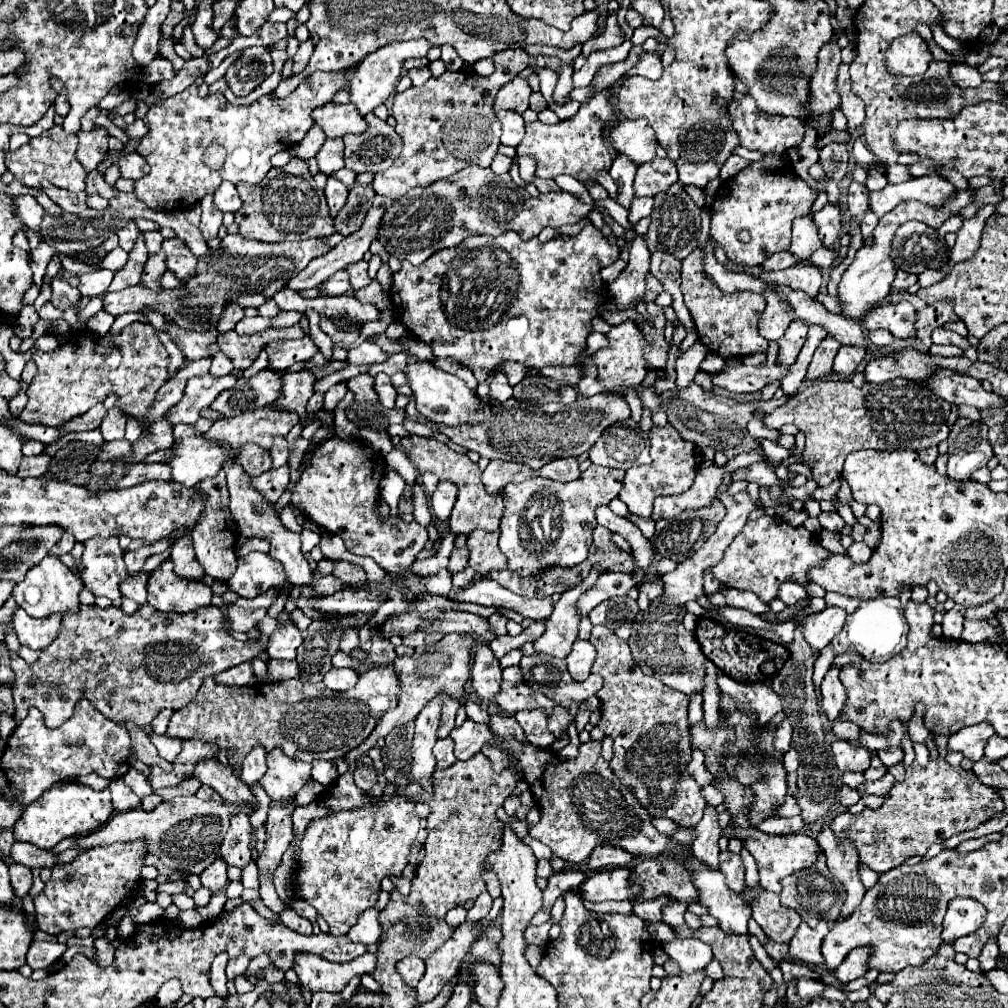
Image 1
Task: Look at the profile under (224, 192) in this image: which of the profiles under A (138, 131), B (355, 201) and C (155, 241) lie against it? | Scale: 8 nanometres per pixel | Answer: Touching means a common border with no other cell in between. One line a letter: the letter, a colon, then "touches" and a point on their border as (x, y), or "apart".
A: apart
B: apart
C: apart

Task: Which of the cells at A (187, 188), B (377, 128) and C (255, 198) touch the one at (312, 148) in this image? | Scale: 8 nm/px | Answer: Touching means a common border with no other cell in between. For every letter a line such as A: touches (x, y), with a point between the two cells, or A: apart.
A: touches (302, 138)
B: apart
C: touches (299, 158)

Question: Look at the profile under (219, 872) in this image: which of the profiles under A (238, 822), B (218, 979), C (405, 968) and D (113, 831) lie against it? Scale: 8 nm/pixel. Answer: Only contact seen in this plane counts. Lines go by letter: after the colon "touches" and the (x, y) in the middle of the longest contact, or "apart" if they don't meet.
A: touches (223, 860)
B: apart
C: apart
D: touches (208, 866)

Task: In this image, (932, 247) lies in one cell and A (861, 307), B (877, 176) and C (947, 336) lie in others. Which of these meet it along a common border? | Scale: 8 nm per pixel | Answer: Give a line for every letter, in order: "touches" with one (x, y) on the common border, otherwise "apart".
A: touches (897, 229)
B: apart
C: apart

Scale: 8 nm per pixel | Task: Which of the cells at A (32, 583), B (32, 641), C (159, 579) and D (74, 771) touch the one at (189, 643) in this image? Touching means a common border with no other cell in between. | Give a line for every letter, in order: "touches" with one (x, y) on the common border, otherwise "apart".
A: touches (72, 612)
B: touches (57, 635)
C: touches (175, 611)
D: touches (71, 715)

